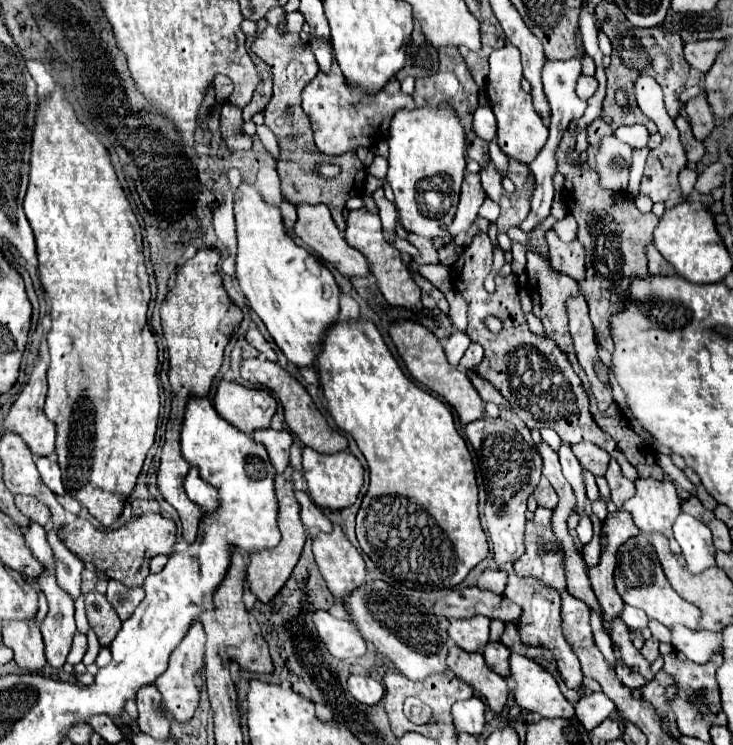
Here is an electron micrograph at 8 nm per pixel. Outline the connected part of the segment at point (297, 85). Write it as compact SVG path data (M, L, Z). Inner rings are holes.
M299 11L291 12L288 14L288 22L285 34L279 34L276 28L268 25L262 33L255 37L253 45L251 45L253 53L259 55L271 67L271 73L273 73L273 97L271 97L269 105L265 107L265 125L275 133L275 137L279 141L279 149L281 149L281 159L277 163L277 173L281 177L281 191L283 191L283 197L289 199L293 205L299 205L299 203L329 205L329 211L331 211L339 231L345 231L343 207L345 207L347 199L363 193L367 173L357 155L355 155L355 159L337 159L337 157L323 155L315 147L311 123L309 123L305 111L301 109L301 91L303 91L305 83L317 75L319 65L315 61L311 45L303 43L299 36L305 22L303 15ZM323 163L339 165L341 173L335 177L317 175L317 165L323 165Z

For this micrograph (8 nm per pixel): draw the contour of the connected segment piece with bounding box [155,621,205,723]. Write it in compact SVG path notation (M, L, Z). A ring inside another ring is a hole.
M195 621L191 625L191 631L187 631L183 643L179 643L179 647L171 653L167 671L159 675L159 679L155 679L155 687L161 693L163 711L169 713L179 723L187 723L199 705L199 685L195 683L195 677L203 667L203 655L205 655L205 631L203 625Z

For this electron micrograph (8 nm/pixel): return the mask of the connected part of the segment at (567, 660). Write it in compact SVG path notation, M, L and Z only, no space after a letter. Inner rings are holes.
M505 563L501 569L509 573L509 585L505 589L505 597L509 597L511 601L515 601L523 607L523 625L519 627L521 641L527 643L527 645L547 647L553 653L555 661L557 661L557 667L559 667L559 673L561 673L561 679L565 681L565 685L569 689L579 691L581 683L583 683L583 671L579 671L579 661L575 659L575 653L571 651L571 647L567 647L567 641L563 639L561 615L559 615L559 607L561 607L559 593L555 589L543 587L543 583L539 583L539 579L521 579L521 577L517 577L511 563Z

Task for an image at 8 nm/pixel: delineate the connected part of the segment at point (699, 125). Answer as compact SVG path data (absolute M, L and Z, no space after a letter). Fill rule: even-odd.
M701 93L693 99L689 99L685 103L685 113L691 121L691 127L693 127L693 135L703 141L711 135L711 131L715 129L715 121L713 121L713 113L709 109L709 103L707 103L707 97Z

